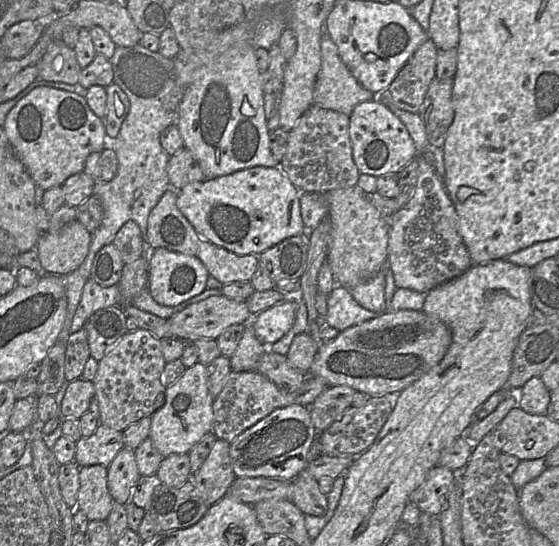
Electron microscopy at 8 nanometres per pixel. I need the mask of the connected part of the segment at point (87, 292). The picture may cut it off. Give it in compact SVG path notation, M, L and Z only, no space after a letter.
M90 278L83 287L82 296L72 320L71 332L82 329L88 318L96 311L113 305L120 305L118 286L102 287Z

